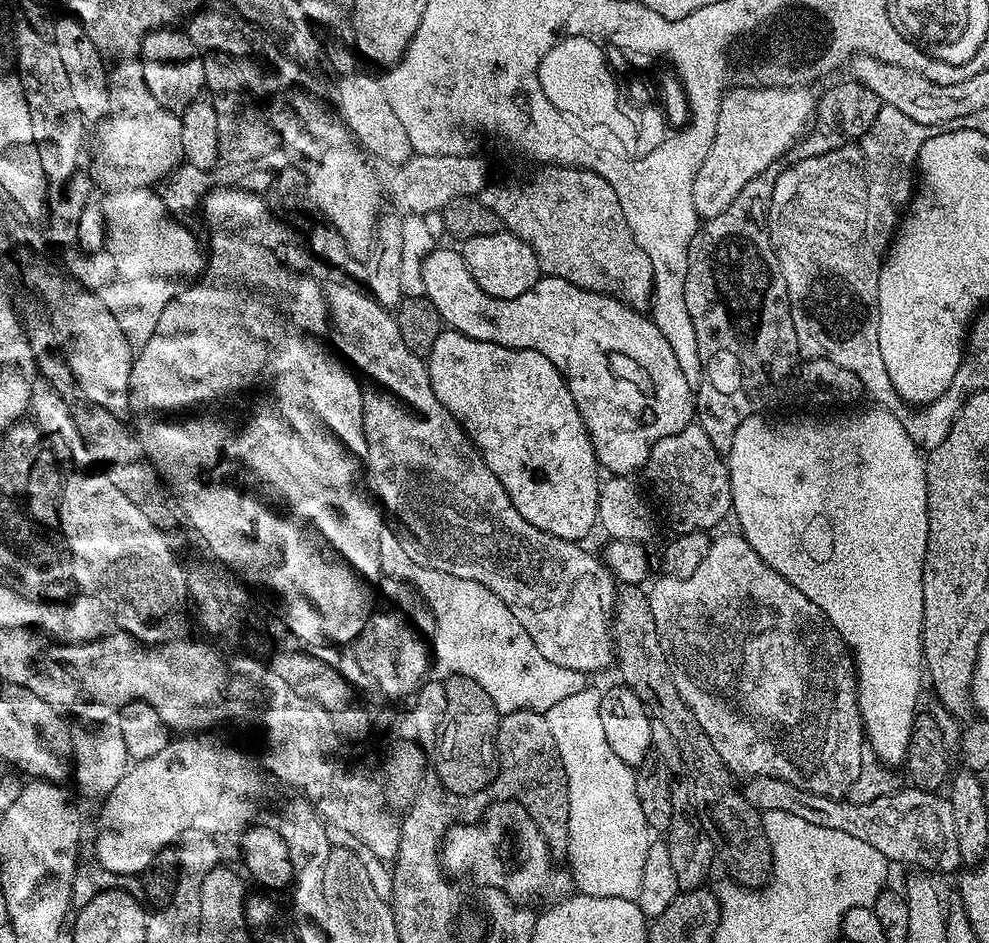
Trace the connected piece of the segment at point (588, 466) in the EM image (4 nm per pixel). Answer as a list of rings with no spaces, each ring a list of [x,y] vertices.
[[[445,330],[438,334],[438,342],[434,342],[430,354],[426,357],[426,363],[430,374],[430,386],[434,386],[434,394],[438,398],[438,402],[442,402],[442,406],[446,406],[446,410],[450,410],[452,417],[464,427],[464,433],[476,445],[486,466],[490,466],[490,470],[494,470],[498,482],[502,482],[506,494],[510,494],[510,502],[514,502],[514,510],[518,510],[518,514],[522,514],[522,518],[526,518],[526,522],[530,522],[530,526],[538,526],[538,530],[542,530],[546,534],[554,534],[563,540],[584,542],[584,539],[591,534],[592,527],[596,528],[598,524],[597,512],[602,485],[601,466],[596,460],[596,451],[592,445],[590,434],[582,422],[582,414],[578,414],[578,406],[574,406],[574,398],[570,394],[568,383],[564,381],[564,375],[557,370],[554,362],[550,362],[550,358],[546,358],[546,354],[527,346],[507,348],[498,346],[494,342],[480,342],[464,336],[460,332]]]

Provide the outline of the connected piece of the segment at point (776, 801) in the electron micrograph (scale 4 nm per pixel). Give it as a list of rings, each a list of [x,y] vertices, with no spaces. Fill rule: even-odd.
[[[753,776],[745,784],[748,785],[743,785],[742,791],[746,802],[750,802],[750,806],[759,808],[761,813],[786,810],[790,814],[798,814],[798,818],[806,818],[806,822],[814,822],[814,826],[830,826],[830,830],[843,830],[845,834],[874,846],[874,850],[878,850],[878,854],[885,856],[889,862],[896,863],[897,860],[900,864],[917,864],[920,867],[917,869],[928,874],[952,872],[956,867],[961,867],[958,830],[954,830],[954,810],[950,810],[947,795],[940,792],[927,792],[921,788],[904,786],[884,797],[856,804],[847,798],[819,796],[810,794],[806,790],[798,790],[798,786],[790,786],[790,782],[782,782],[773,776]]]

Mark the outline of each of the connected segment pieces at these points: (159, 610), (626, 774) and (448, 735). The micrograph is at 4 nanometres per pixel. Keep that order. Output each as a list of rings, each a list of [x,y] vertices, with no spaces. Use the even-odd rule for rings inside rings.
[[[40,382],[33,387],[30,416],[40,429],[47,447],[48,444],[52,447],[51,455],[64,467],[60,481],[58,531],[68,539],[66,552],[70,557],[70,575],[75,587],[83,595],[98,598],[98,602],[114,614],[116,621],[145,646],[159,646],[181,639],[187,633],[184,631],[188,628],[188,612],[190,616],[188,572],[180,565],[171,542],[164,537],[167,536],[165,529],[150,522],[150,518],[146,518],[146,514],[142,514],[142,510],[138,510],[138,506],[134,506],[134,502],[130,502],[130,498],[126,498],[126,494],[122,494],[122,490],[118,490],[104,472],[93,467],[90,454],[82,442],[82,434],[78,434],[78,426],[74,426],[74,418],[70,418],[66,402],[51,384]]]
[[[586,686],[578,690],[578,694],[570,694],[563,702],[558,702],[546,713],[550,722],[550,731],[554,733],[554,742],[558,742],[558,754],[562,754],[562,766],[566,770],[566,782],[570,794],[570,822],[568,823],[568,847],[566,856],[572,859],[570,875],[575,887],[585,896],[597,896],[598,898],[626,898],[627,900],[639,901],[642,890],[642,866],[646,866],[646,850],[650,843],[650,829],[646,822],[646,814],[642,812],[642,802],[638,802],[638,790],[636,789],[636,772],[633,765],[622,762],[614,750],[610,750],[610,742],[606,742],[606,730],[602,730],[602,714],[600,713],[601,689]]]
[[[452,676],[443,685],[448,704],[448,732],[444,732],[440,776],[456,792],[473,792],[496,780],[499,772],[500,751],[496,749],[496,739],[502,713],[474,678]]]

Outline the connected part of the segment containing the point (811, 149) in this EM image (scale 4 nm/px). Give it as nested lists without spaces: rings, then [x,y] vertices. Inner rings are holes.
[[[845,79],[844,84],[836,84],[824,93],[819,93],[816,110],[810,127],[804,135],[792,145],[791,155],[796,158],[826,154],[830,150],[850,144],[865,136],[878,118],[882,107],[878,94],[866,90],[857,80]]]

